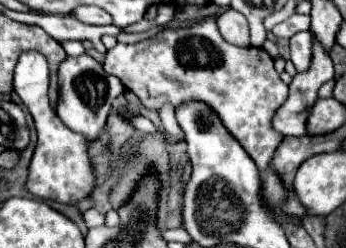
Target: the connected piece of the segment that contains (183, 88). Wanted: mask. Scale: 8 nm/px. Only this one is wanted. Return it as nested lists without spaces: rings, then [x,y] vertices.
[[[213,17],[185,29],[165,29],[153,39],[135,45],[117,45],[107,51],[103,69],[115,75],[127,91],[135,93],[145,107],[155,111],[167,101],[175,107],[189,99],[205,101],[219,113],[223,125],[251,155],[259,171],[269,167],[275,147],[283,141],[283,135],[273,129],[271,119],[275,109],[287,101],[289,87],[279,79],[271,55],[261,47],[245,49],[227,43]]]

